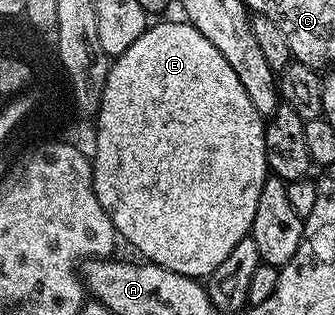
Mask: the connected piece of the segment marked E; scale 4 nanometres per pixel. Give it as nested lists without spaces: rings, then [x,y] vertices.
[[[165,20],[162,24],[150,23],[127,50],[123,50],[121,56],[116,57],[110,63],[109,73],[105,89],[101,95],[101,107],[97,110],[95,123],[97,123],[97,153],[92,153],[93,165],[93,189],[95,198],[99,198],[99,206],[107,210],[107,218],[111,218],[113,228],[118,237],[125,240],[138,252],[138,257],[144,258],[148,263],[158,264],[167,270],[175,270],[175,274],[192,276],[194,278],[208,278],[239,246],[244,236],[253,231],[253,219],[255,218],[255,206],[259,206],[259,193],[263,191],[263,182],[269,172],[269,163],[265,157],[265,125],[266,121],[251,106],[251,98],[247,98],[247,90],[239,83],[235,70],[231,70],[227,58],[195,30],[195,26],[188,22],[177,20]]]

